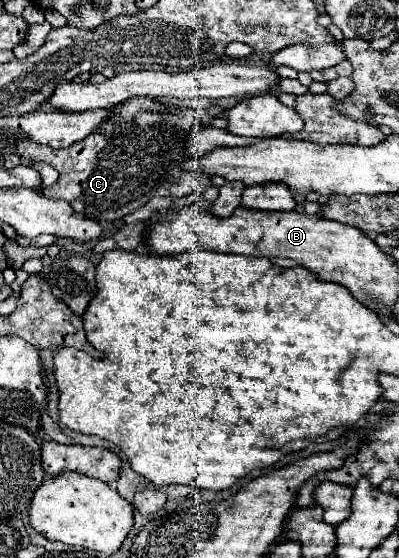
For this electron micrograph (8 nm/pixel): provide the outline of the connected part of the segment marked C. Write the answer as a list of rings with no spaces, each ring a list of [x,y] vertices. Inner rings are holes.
[[[134,97],[134,99],[126,99],[124,103],[112,105],[108,111],[112,111],[110,119],[104,119],[92,135],[70,145],[68,149],[56,151],[48,145],[36,145],[32,141],[16,143],[16,153],[20,157],[46,161],[60,173],[58,181],[42,191],[46,197],[64,199],[66,203],[70,203],[70,207],[74,211],[78,211],[80,215],[84,215],[88,219],[118,221],[124,215],[146,205],[152,197],[182,197],[188,193],[202,193],[206,187],[212,185],[210,175],[186,171],[184,165],[180,165],[180,163],[192,159],[186,155],[186,147],[188,147],[192,129],[196,125],[202,125],[202,127],[212,125],[212,121],[216,117],[224,117],[226,109],[222,109],[218,105],[208,107],[208,109],[194,109],[194,107],[186,107],[186,105],[160,103],[158,99],[152,99],[152,97]]]

